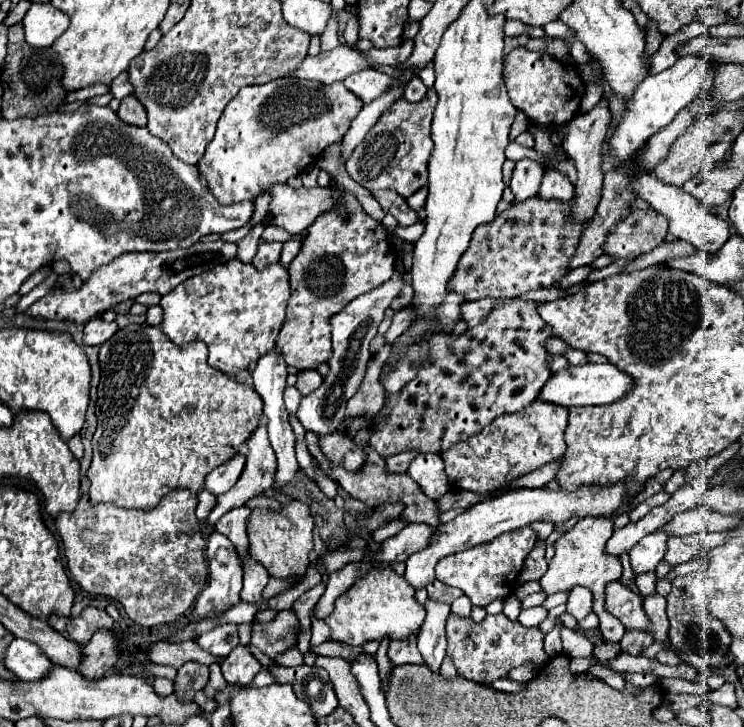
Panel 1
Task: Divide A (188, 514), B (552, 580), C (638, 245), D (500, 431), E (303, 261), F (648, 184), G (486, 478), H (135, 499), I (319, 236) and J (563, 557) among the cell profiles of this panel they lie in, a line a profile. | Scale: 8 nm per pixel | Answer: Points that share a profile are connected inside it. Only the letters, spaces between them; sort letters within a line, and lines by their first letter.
A
B J
C
D G
E I
F
H

